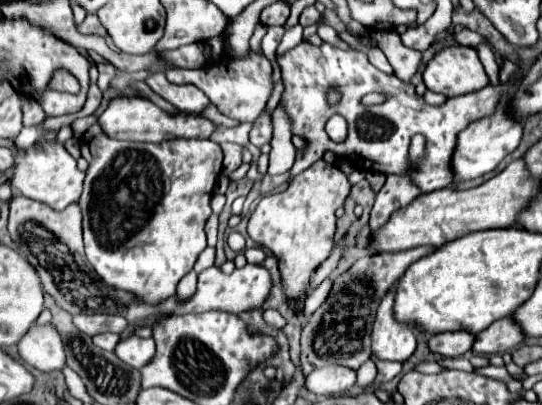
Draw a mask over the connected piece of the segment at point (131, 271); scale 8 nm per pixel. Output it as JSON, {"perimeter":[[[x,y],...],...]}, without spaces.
{"perimeter":[[[97,123],[83,133],[79,143],[81,155],[89,163],[79,199],[87,261],[107,285],[131,291],[149,305],[165,301],[175,293],[179,279],[193,269],[199,253],[207,247],[203,227],[211,215],[209,201],[221,173],[221,147],[209,139],[167,139],[163,143],[141,143],[143,149],[137,151],[137,143],[109,139]]]}

